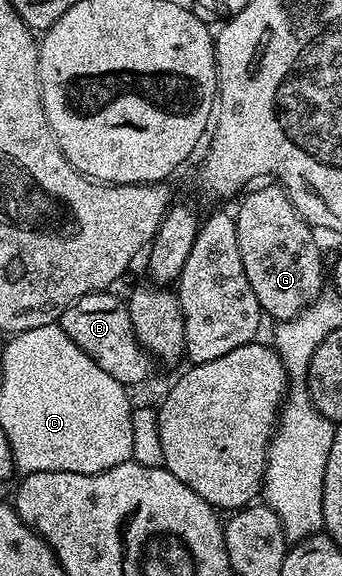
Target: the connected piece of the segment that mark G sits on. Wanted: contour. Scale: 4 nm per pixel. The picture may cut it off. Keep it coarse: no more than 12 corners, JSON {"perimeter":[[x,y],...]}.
{"perimeter":[[282,187],[234,212],[264,316],[296,319],[324,294],[316,232]]}

